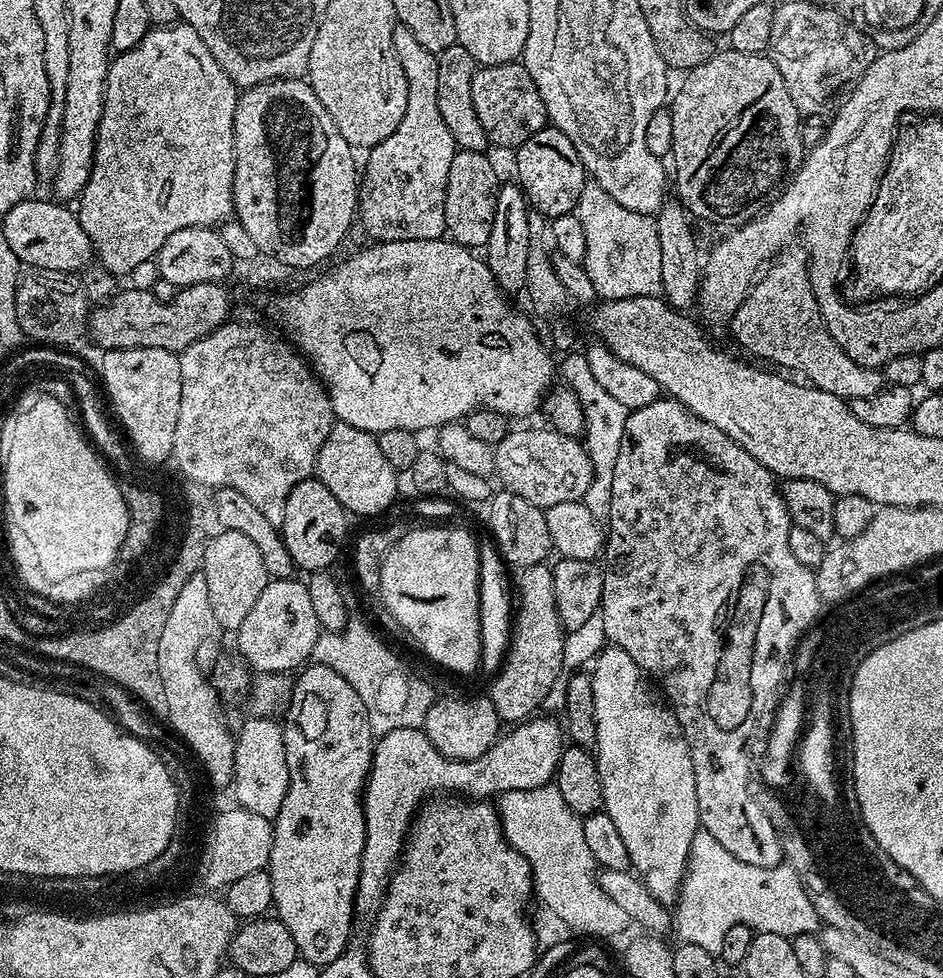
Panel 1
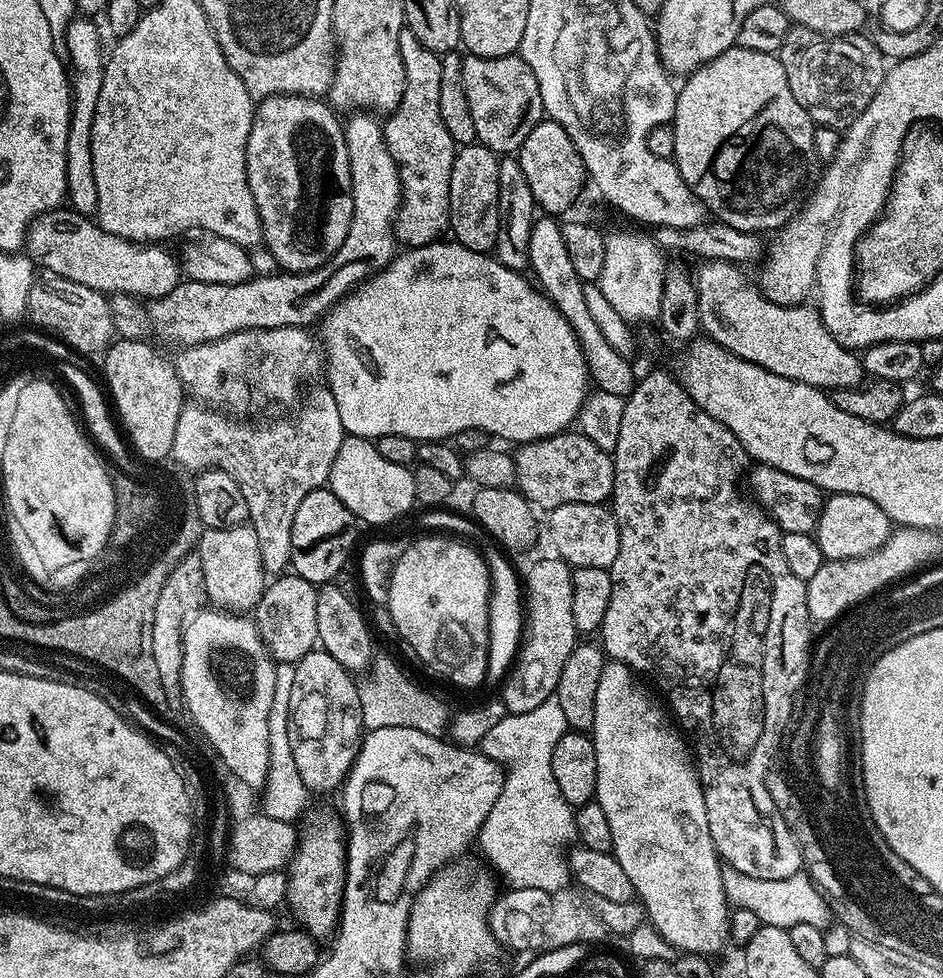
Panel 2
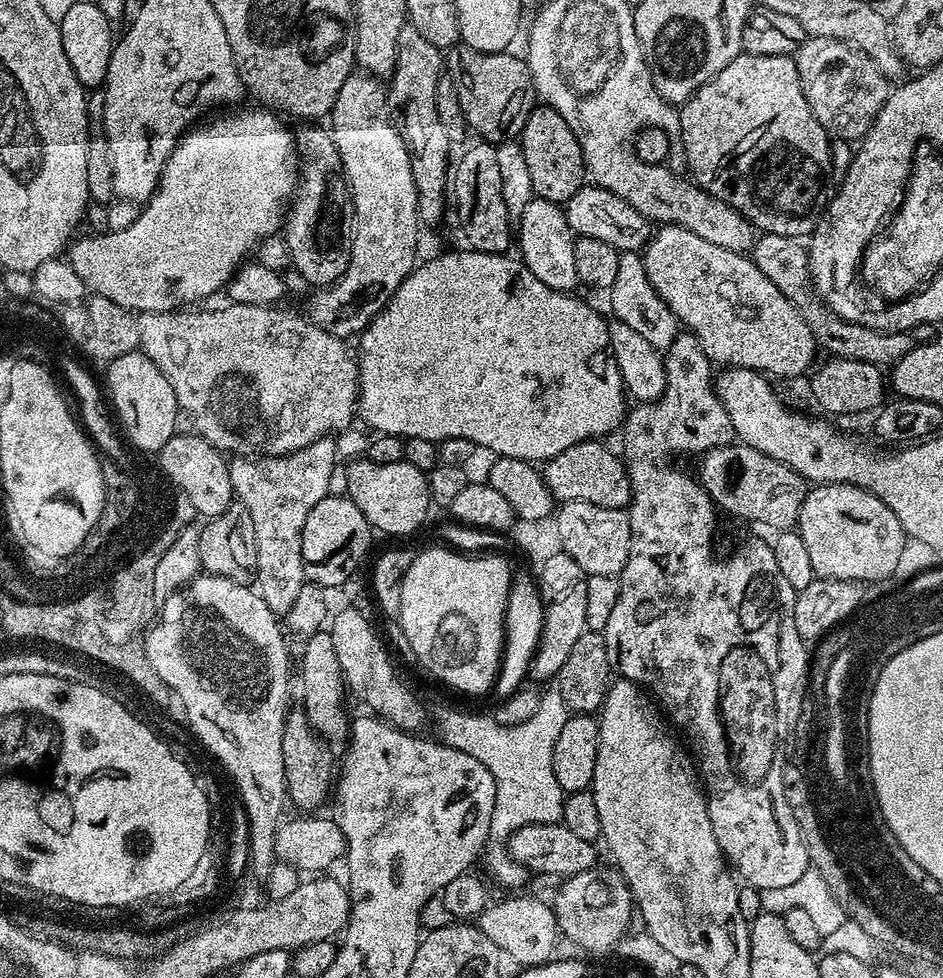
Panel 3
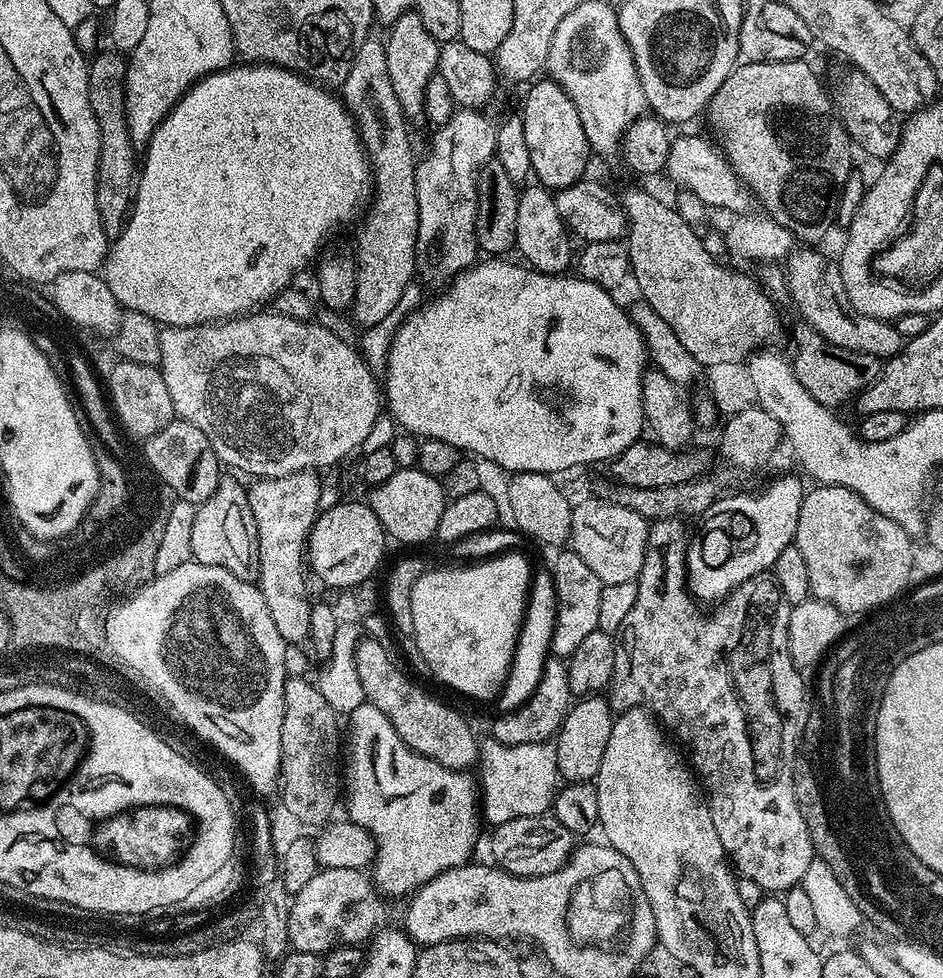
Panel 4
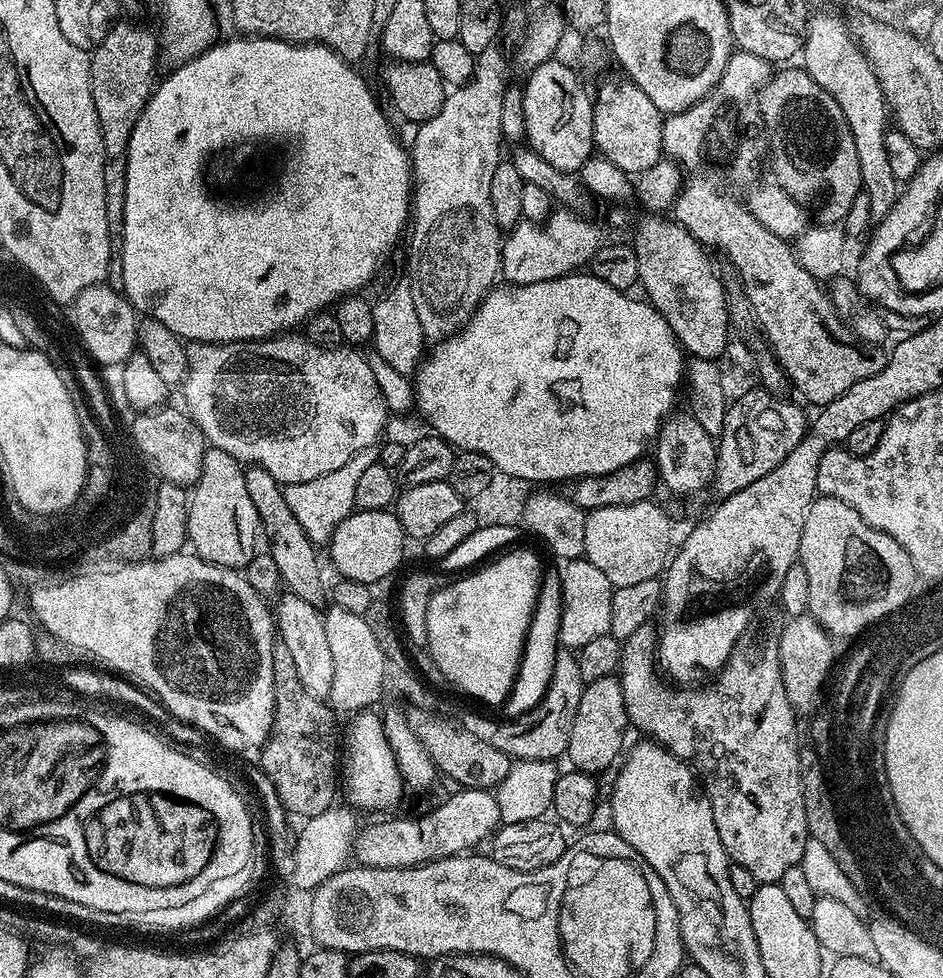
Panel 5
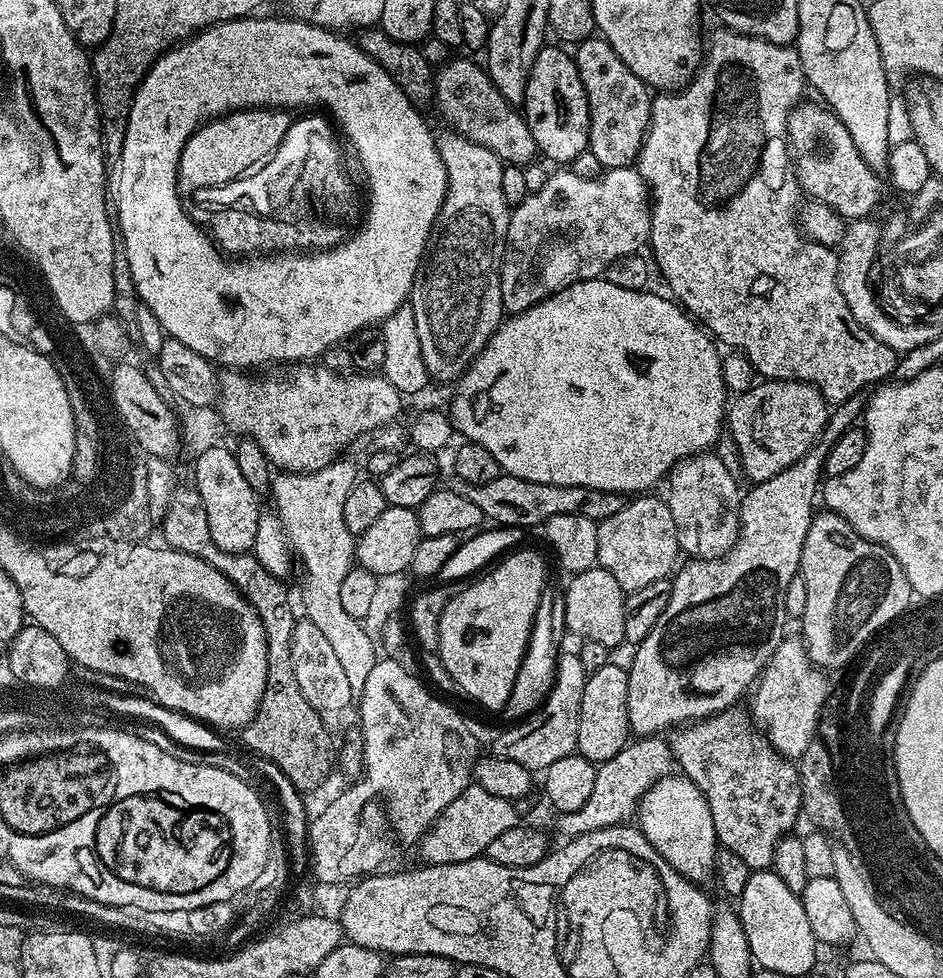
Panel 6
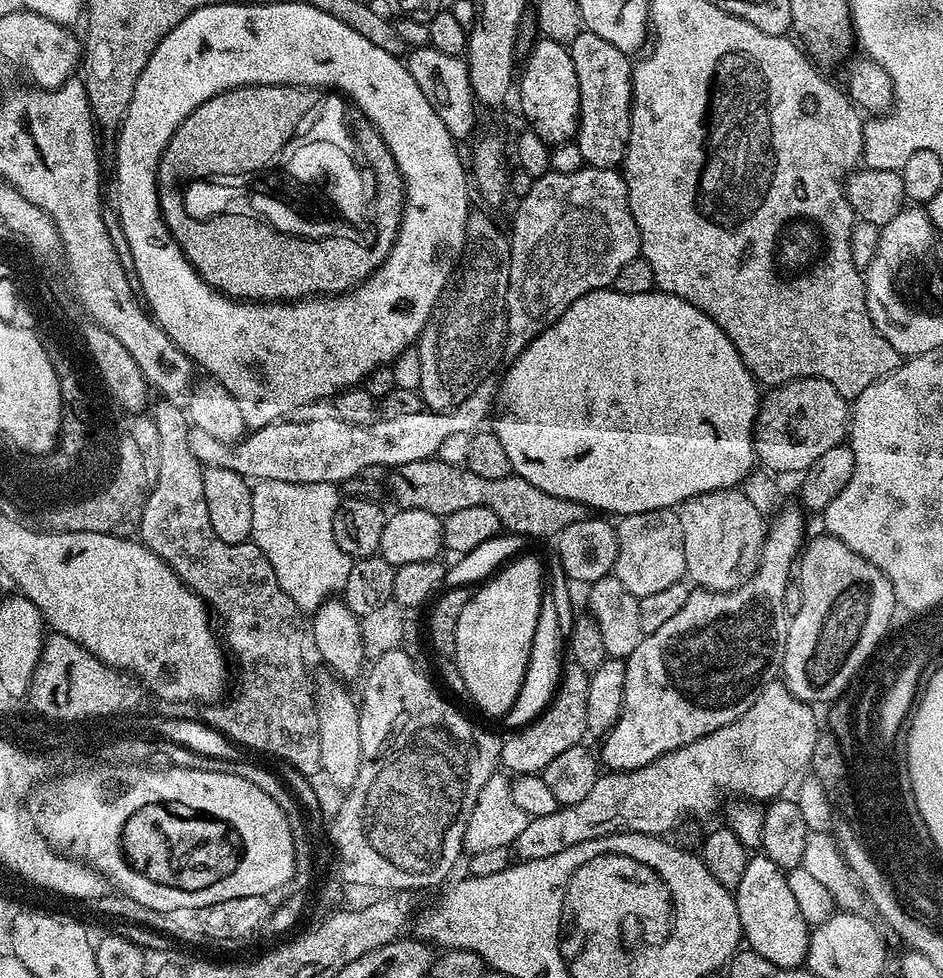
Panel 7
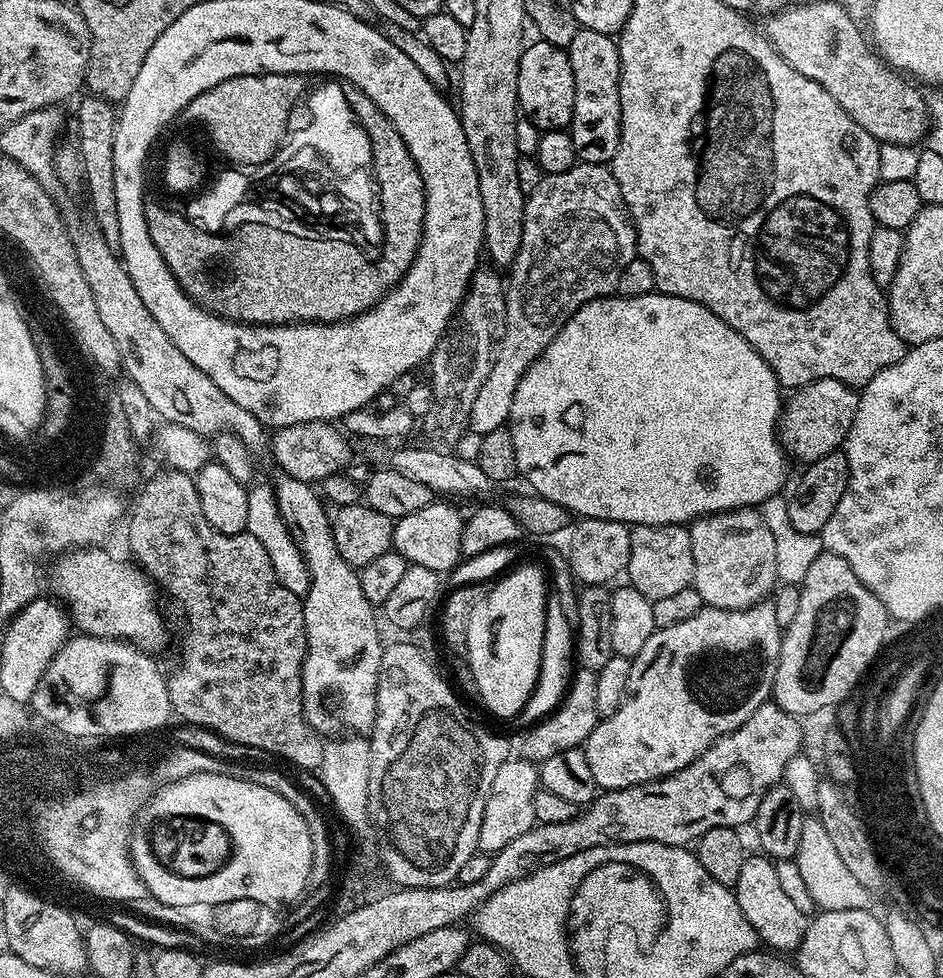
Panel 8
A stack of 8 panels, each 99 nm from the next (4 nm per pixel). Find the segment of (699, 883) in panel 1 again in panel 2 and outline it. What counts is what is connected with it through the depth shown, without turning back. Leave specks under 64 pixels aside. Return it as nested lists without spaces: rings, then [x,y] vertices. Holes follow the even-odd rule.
[[[728,870],[724,872],[724,893],[729,905],[745,908],[758,914],[761,924],[786,929],[805,924],[827,929],[828,923],[832,920],[832,912],[828,909],[827,902],[824,901],[827,900],[825,893],[821,892],[813,884],[812,877],[803,871],[795,872],[790,878],[763,880]]]

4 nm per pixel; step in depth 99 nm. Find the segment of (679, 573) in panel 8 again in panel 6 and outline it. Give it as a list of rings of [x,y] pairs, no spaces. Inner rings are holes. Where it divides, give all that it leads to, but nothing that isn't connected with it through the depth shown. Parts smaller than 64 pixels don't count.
[[[640,494],[629,499],[624,508],[618,510],[618,514],[599,521],[596,529],[596,563],[614,574],[625,594],[642,590],[642,586],[650,586],[650,582],[669,579],[677,567],[676,559],[682,556],[673,515],[670,514],[666,500],[656,497],[656,494]]]

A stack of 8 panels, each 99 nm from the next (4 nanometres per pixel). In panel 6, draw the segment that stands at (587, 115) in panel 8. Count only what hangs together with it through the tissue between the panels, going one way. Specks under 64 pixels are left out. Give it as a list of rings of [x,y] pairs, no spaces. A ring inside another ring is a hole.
[[[603,38],[581,40],[575,45],[574,59],[584,83],[590,114],[588,151],[593,152],[604,170],[631,168],[640,159],[644,136],[652,122],[650,89],[622,62],[622,58]]]

